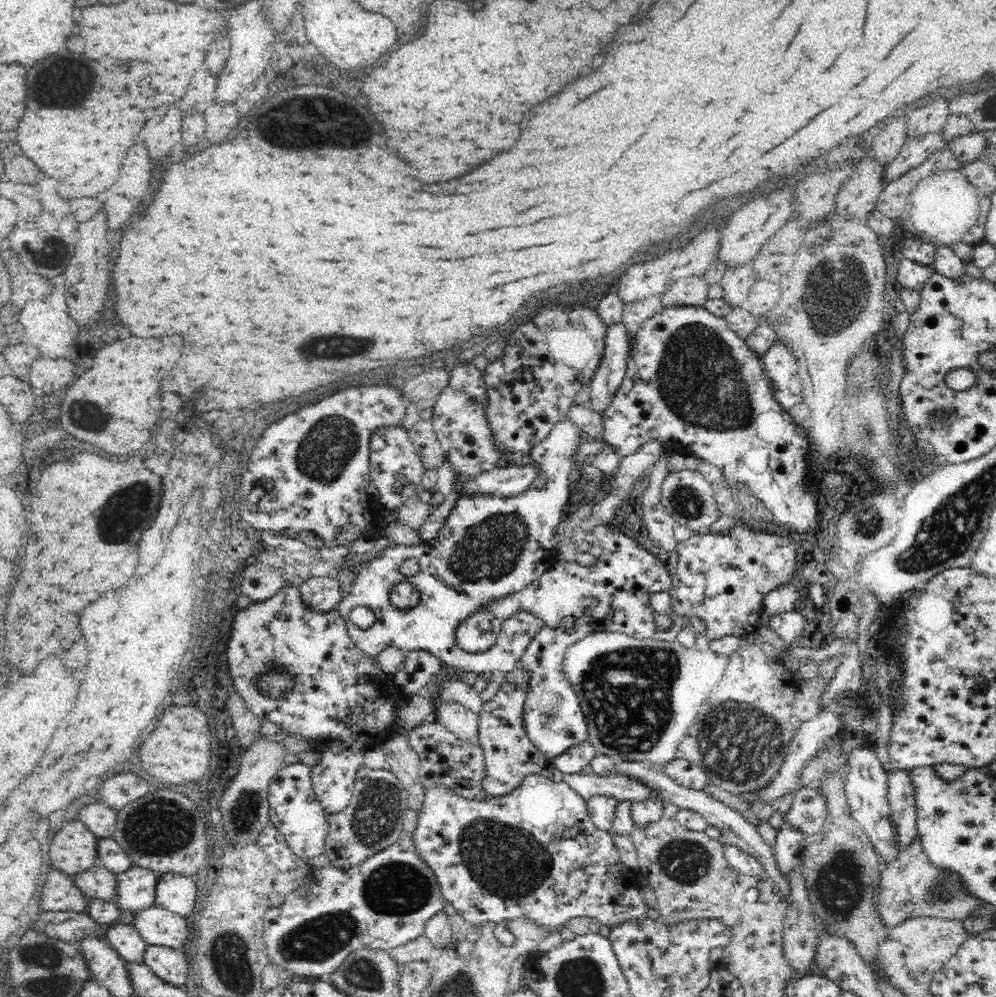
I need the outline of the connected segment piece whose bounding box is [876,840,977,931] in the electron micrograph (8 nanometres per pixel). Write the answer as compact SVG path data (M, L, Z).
M920 841L914 842L893 862L882 864L880 892L878 892L880 902L876 904L876 908L883 930L916 916L966 920L977 904L965 892L958 891L958 883L958 876L934 870L922 851Z

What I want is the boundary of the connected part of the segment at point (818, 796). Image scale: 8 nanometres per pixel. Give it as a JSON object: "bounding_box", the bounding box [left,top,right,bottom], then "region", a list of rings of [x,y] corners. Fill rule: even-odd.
{"bounding_box":[782,787,828,839],"region":[[[806,787],[792,795],[791,809],[782,819],[789,820],[810,839],[817,839],[825,827],[828,813],[824,792],[820,788]]]}

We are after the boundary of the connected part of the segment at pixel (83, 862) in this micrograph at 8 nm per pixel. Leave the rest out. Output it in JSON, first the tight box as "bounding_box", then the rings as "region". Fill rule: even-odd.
{"bounding_box":[44,820,98,876],"region":[[[72,820],[51,838],[52,842],[46,850],[48,858],[44,858],[45,866],[74,876],[96,864],[98,838],[83,822]]]}

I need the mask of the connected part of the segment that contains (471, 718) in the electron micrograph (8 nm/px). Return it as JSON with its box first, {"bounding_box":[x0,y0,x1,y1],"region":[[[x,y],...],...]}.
{"bounding_box":[434,704,478,735],"region":[[[436,704],[434,720],[444,725],[444,728],[456,731],[459,735],[468,735],[476,728],[478,719],[470,709],[460,704]]]}

